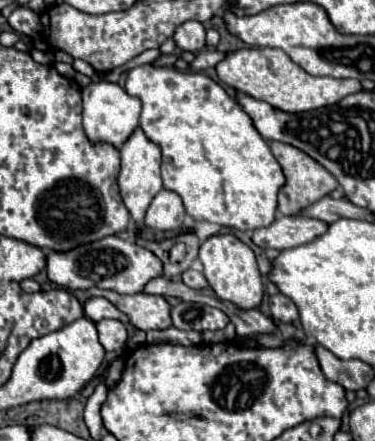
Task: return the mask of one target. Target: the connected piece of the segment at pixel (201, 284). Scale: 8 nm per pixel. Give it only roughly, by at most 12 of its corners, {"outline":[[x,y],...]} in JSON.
{"outline":[[195,269],[183,273],[183,283],[191,289],[209,287],[203,273]]}

